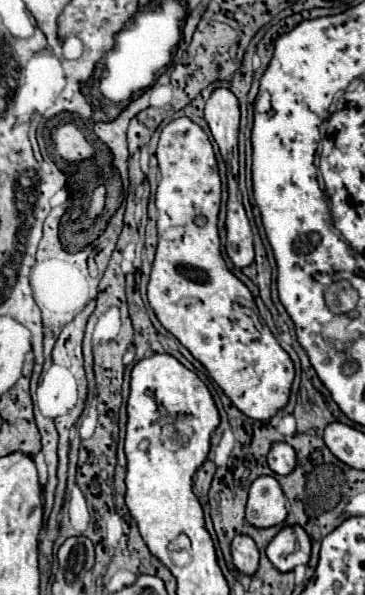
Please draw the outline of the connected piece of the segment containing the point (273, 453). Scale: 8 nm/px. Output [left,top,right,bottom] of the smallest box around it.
[268,442,296,474]

